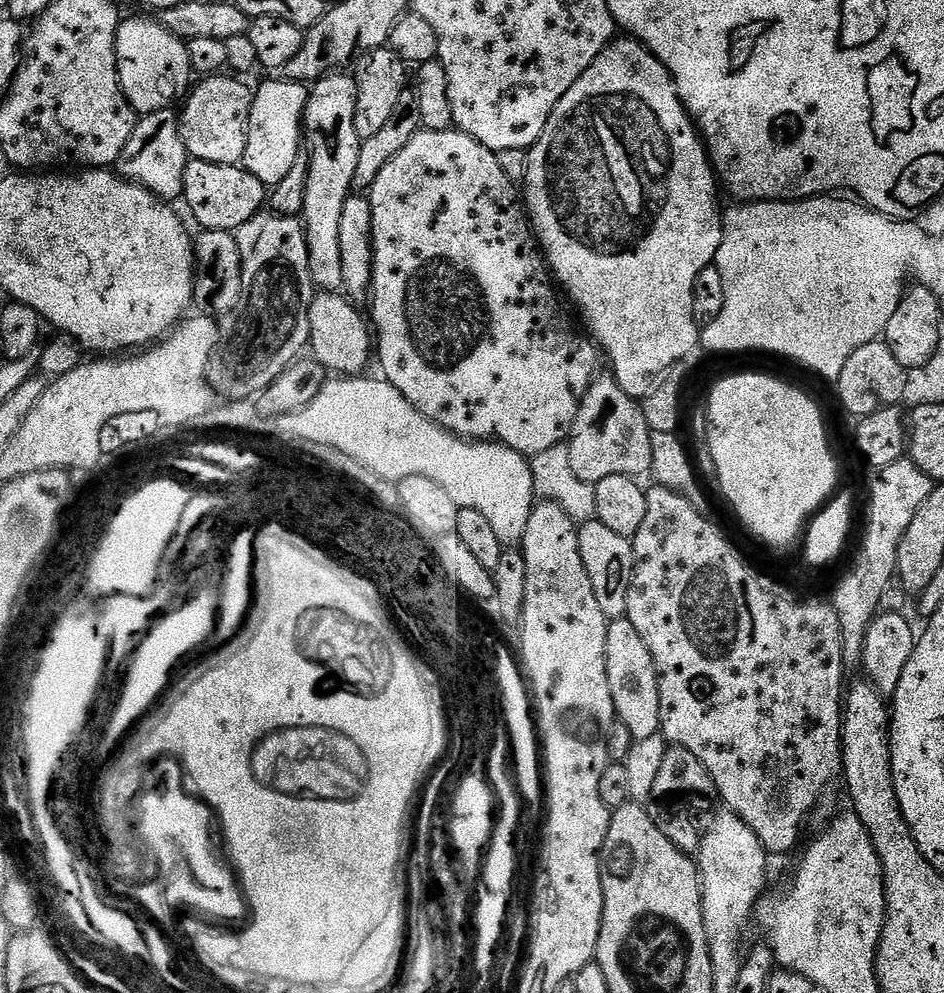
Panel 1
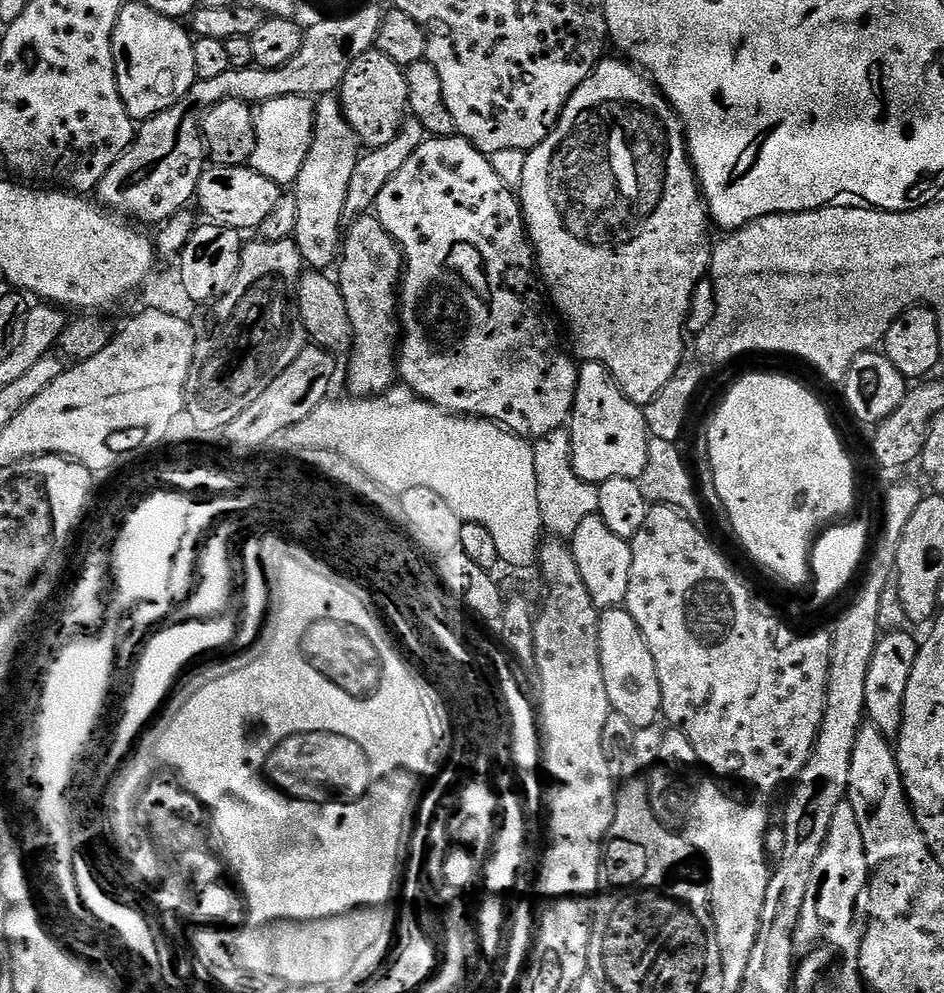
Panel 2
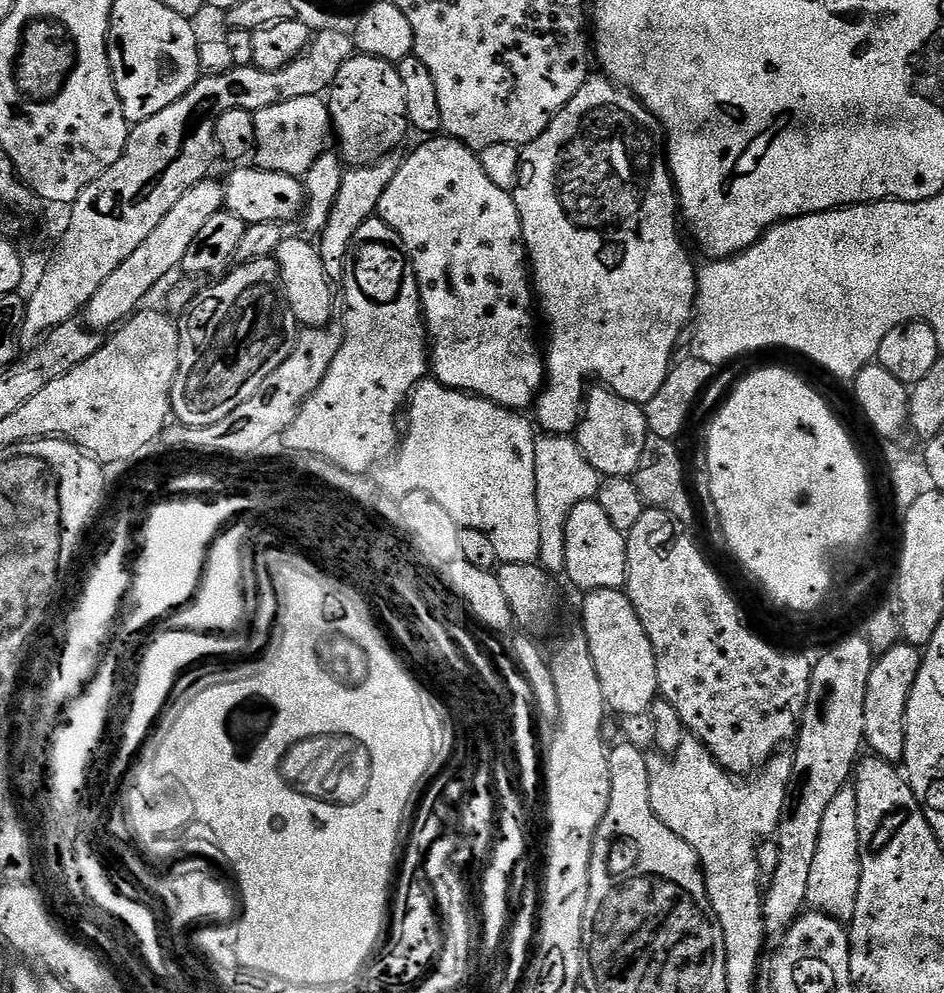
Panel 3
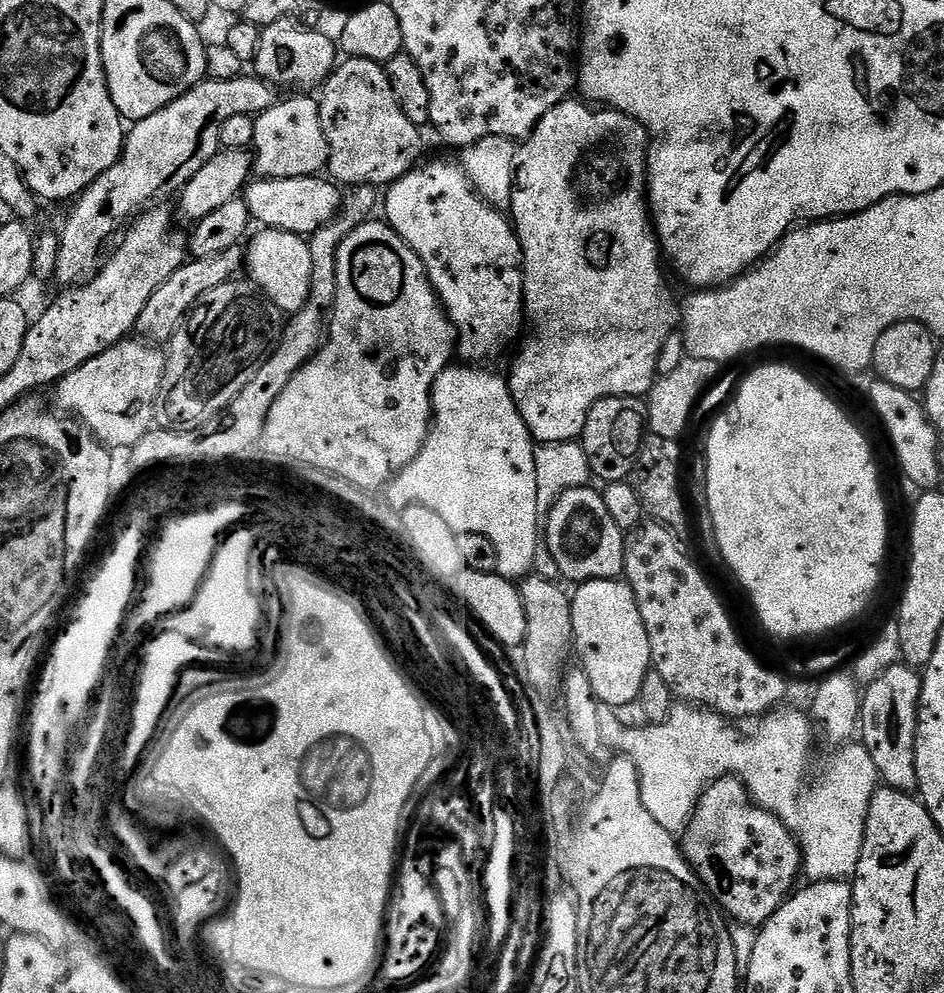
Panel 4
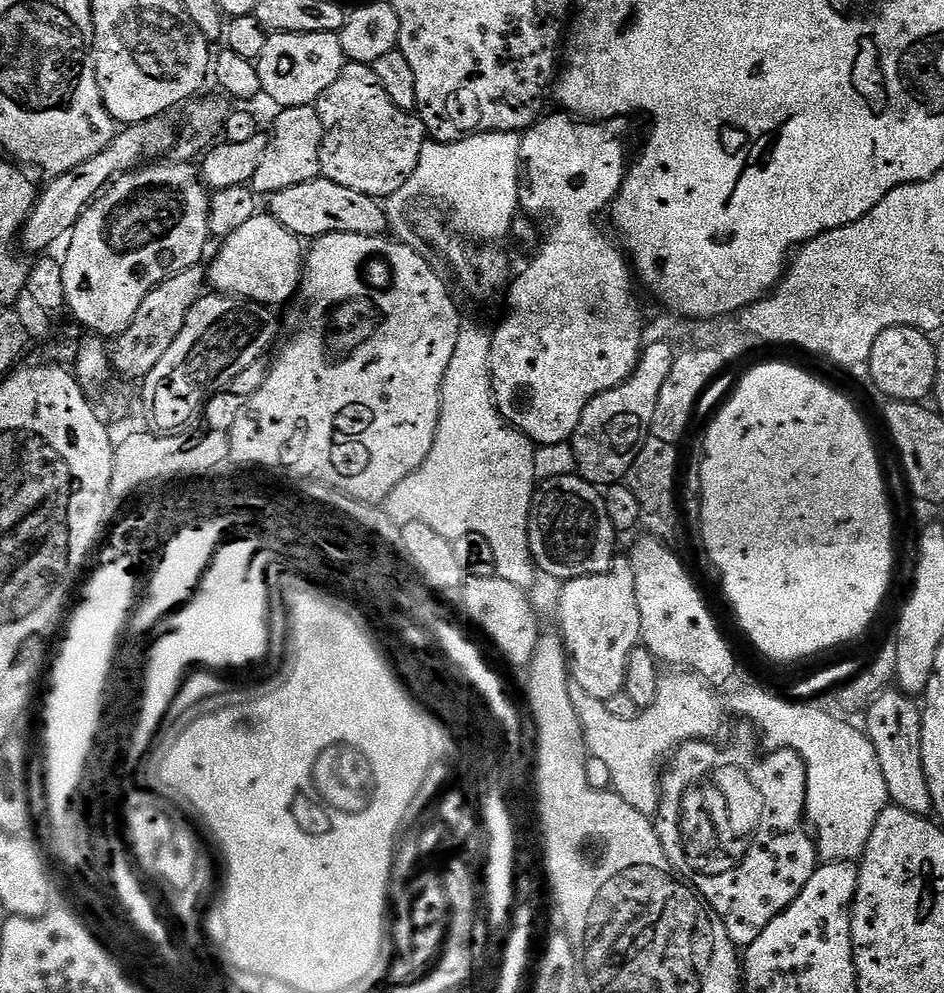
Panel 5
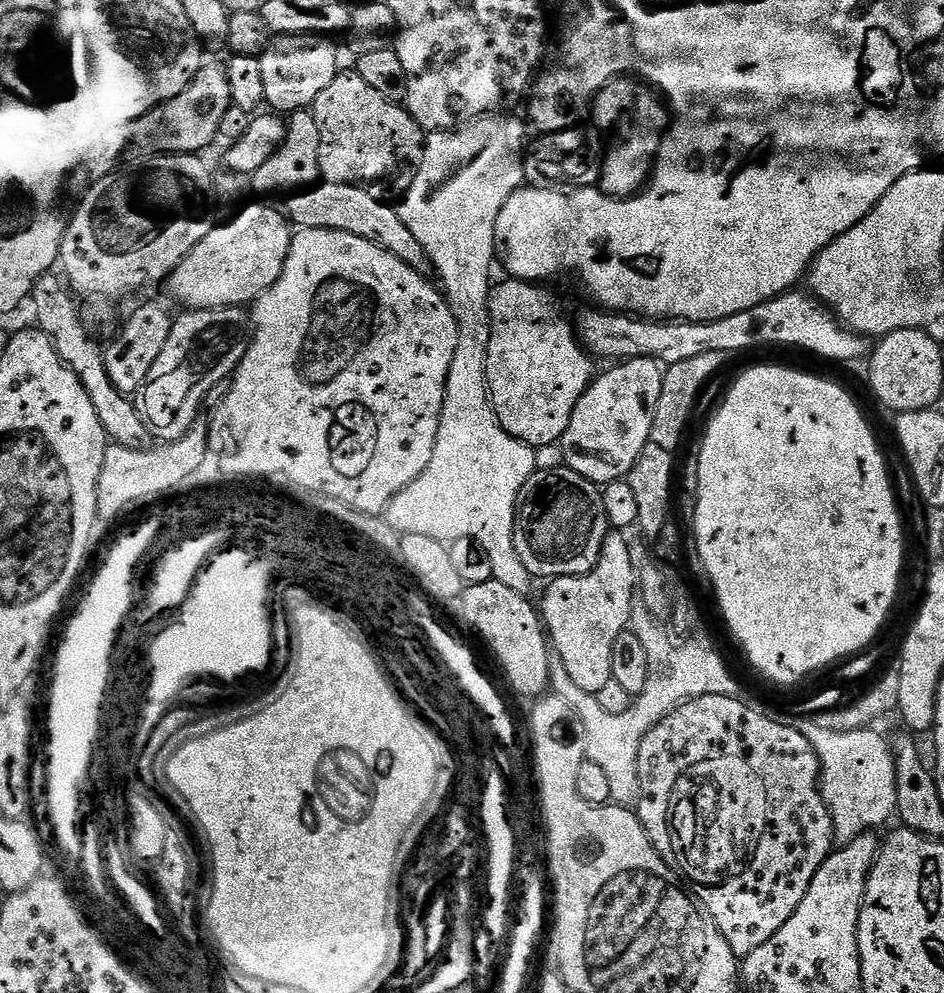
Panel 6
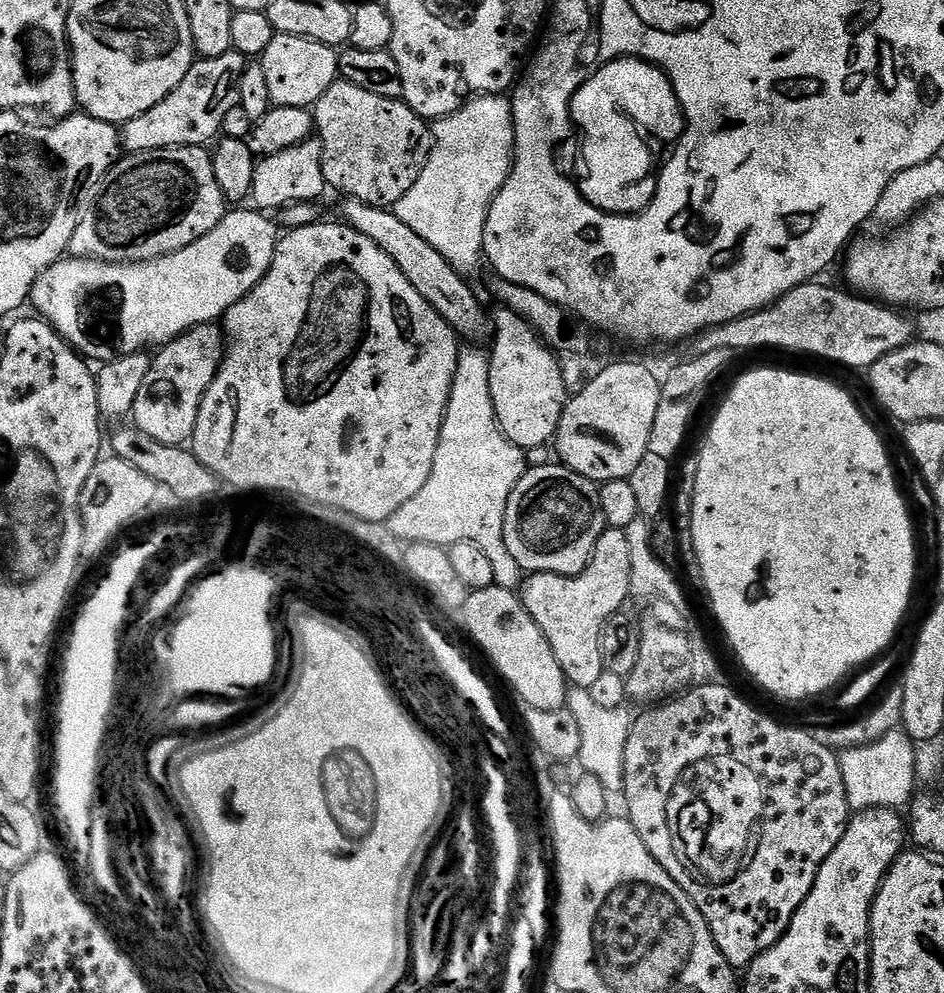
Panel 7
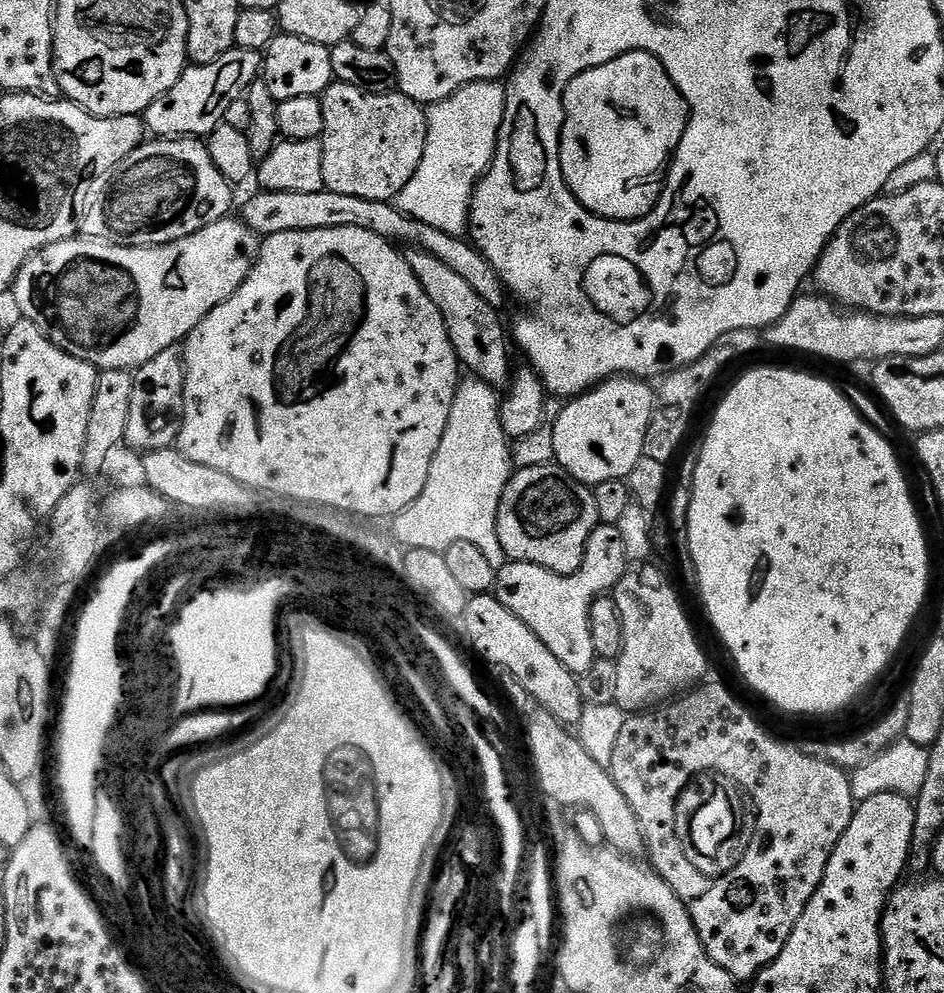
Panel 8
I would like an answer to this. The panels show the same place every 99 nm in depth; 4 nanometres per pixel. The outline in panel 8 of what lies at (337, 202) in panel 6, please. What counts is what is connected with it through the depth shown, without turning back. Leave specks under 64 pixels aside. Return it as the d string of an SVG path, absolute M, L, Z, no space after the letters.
M412 250L407 253L407 257L410 270L414 270L422 290L426 290L430 302L438 306L438 314L442 314L446 330L450 334L450 342L461 365L467 371L469 368L472 371L469 373L475 379L486 382L494 389L503 389L513 375L514 367L512 368L512 360L508 357L510 340L509 337L508 340L504 337L504 324L500 321L501 313L492 308L490 302L486 302L486 298L481 298L463 280L462 274L457 274L456 271L450 270L450 266L438 262L434 254Z

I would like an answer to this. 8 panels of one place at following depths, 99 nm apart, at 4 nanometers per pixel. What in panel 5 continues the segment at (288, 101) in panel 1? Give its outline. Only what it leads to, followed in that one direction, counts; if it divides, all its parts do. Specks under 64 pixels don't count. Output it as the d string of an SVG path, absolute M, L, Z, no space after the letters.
M307 104L281 108L275 114L276 121L273 122L272 132L268 136L266 154L262 154L262 162L258 162L258 170L254 170L250 185L253 192L264 198L272 197L278 190L290 190L290 186L302 186L302 182L310 182L320 176L324 127L315 107Z

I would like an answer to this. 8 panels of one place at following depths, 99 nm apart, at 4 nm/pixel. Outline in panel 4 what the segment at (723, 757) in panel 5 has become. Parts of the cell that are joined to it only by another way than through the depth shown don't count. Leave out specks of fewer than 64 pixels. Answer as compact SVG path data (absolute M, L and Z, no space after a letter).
M721 776L701 792L688 827L682 832L682 851L715 903L731 919L733 916L737 925L753 930L759 929L783 906L797 887L796 879L802 876L802 857L796 837L777 813L757 806L743 782L735 776Z

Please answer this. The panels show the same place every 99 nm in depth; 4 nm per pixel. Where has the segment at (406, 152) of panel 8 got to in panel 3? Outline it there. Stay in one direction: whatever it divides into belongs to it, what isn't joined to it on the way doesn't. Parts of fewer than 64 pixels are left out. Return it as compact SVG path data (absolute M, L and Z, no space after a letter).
M353 54L351 58L348 59L342 66L342 70L338 70L338 78L334 78L332 87L328 89L326 93L326 103L328 105L328 119L330 121L331 131L334 133L334 140L336 140L340 145L338 145L338 151L345 161L349 165L359 166L374 164L377 161L381 161L385 155L389 152L399 149L399 144L403 142L404 135L410 132L410 125L408 122L408 115L406 114L406 90L402 87L402 78L398 74L396 65L386 62L382 58L374 58L373 56L362 56L359 54Z

